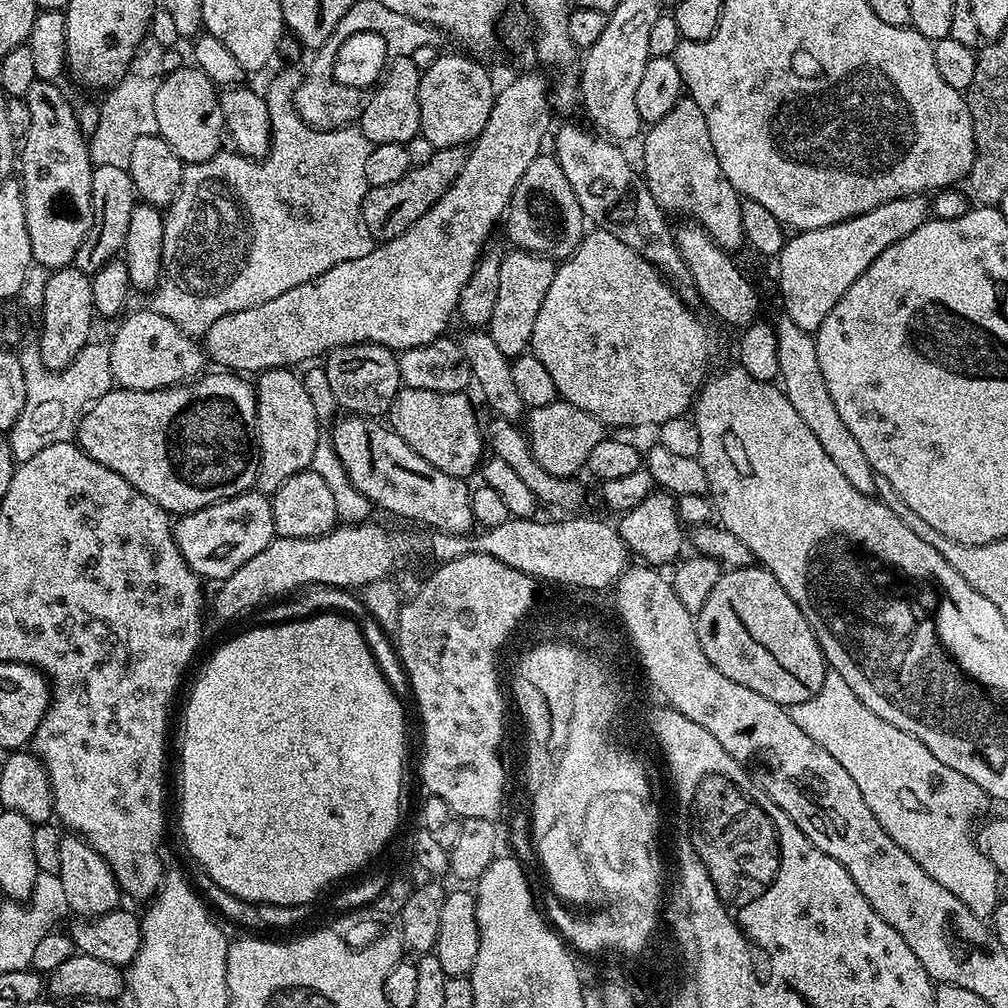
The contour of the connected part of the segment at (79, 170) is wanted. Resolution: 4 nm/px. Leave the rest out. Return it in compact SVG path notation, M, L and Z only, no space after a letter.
M36 80L34 86L30 86L30 90L23 96L26 106L30 106L30 130L22 137L22 147L18 152L18 179L20 189L24 191L30 250L33 261L44 270L69 267L75 261L78 246L82 246L92 225L94 165L89 152L89 141L80 129L80 120L76 117L71 102L64 97L64 92L58 85L59 83L50 80Z

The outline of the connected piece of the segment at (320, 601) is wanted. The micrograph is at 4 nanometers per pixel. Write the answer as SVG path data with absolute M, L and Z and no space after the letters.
M318 584L303 589L299 593L299 596L300 604L296 600L289 599L287 601L287 603L289 602L288 605L280 602L275 606L269 607L267 609L267 611L269 610L269 621L284 622L289 618L307 618L321 612L337 612L339 616L348 617L348 619L356 623L362 630L362 634L366 638L366 646L370 646L370 650L374 654L374 662L378 662L378 670L382 670L382 674L386 678L390 690L394 690L394 694L401 698L411 697L412 685L408 682L408 675L404 669L404 663L400 661L400 653L396 650L393 637L389 633L384 632L382 626L375 620L374 615L364 605L363 599L355 591L346 588L331 588L325 584Z

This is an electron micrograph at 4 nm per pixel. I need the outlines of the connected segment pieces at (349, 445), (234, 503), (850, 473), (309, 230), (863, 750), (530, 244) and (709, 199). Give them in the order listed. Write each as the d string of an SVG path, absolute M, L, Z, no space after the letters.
M344 414L332 426L333 450L349 476L351 487L358 489L379 511L381 508L404 520L417 520L429 524L429 529L455 536L467 536L473 531L472 497L469 485L464 485L467 483L461 477L442 474L438 466L430 466L391 427L383 428L375 419Z
M249 490L197 512L181 515L175 521L174 531L178 550L196 575L205 581L222 582L234 574L234 570L250 562L250 558L254 558L254 554L261 552L276 536L272 502L267 495Z
M783 314L777 316L777 320L774 320L774 327L778 338L778 370L780 371L778 380L790 406L794 406L794 410L798 410L802 422L806 422L806 426L810 426L814 438L818 438L822 450L826 450L826 454L830 454L834 466L838 466L838 470L842 470L842 474L848 479L850 486L854 486L854 490L867 496L873 495L876 492L875 478L877 474L870 466L870 462L866 462L866 454L862 450L862 446L858 446L858 438L854 438L854 434L850 434L846 422L842 422L842 417L834 406L834 398L830 398L826 378L822 378L822 366L818 366L818 350L813 333L802 330L802 326L795 324L789 316Z
M288 68L280 72L268 84L266 99L270 110L272 123L272 150L267 156L259 160L237 154L232 150L221 150L214 158L201 164L189 164L184 169L184 177L180 183L180 193L168 205L163 213L164 233L162 234L162 266L160 267L160 280L151 293L151 311L170 318L180 327L181 332L189 334L203 334L214 326L218 318L226 318L226 314L234 314L238 310L250 310L250 306L258 306L262 302L270 302L270 298L278 298L278 294L286 294L286 290L294 290L294 286L302 286L311 280L317 280L326 270L335 264L350 262L354 258L362 258L362 254L370 254L374 247L372 235L366 230L364 219L361 218L362 202L368 192L366 182L366 158L370 158L373 145L360 133L359 127L331 128L329 132L322 132L312 128L305 122L296 109L296 91L302 79L301 69Z
M829 671L825 675L822 690L818 690L814 698L791 705L790 711L794 722L798 722L798 726L802 726L802 730L806 730L806 734L810 734L810 738L822 746L822 750L838 758L850 778L858 782L858 790L862 790L862 798L866 798L866 806L874 810L874 818L878 818L882 830L886 830L886 834L890 834L890 838L894 838L894 842L898 842L898 846L902 846L906 854L910 854L910 858L914 858L914 862L918 862L918 866L922 866L922 870L934 878L934 882L946 886L946 890L950 890L950 894L954 894L954 898L962 901L974 915L991 917L1002 896L1002 881L994 862L982 854L975 842L974 824L972 828L972 819L990 805L988 793L974 786L966 774L958 774L958 770L950 770L950 766L938 762L938 758L934 758L934 754L930 754L930 750L926 750L918 738L878 718L878 714L874 714L874 710L870 710L870 706L866 706L858 694L850 690L850 686L846 686L846 678L836 672Z
M541 154L530 162L508 203L506 224L507 220L509 238L517 249L525 252L550 254L551 259L563 262L580 245L586 235L584 211L578 206L578 198L574 198L574 190L555 155Z
M681 98L666 118L643 133L643 140L642 175L650 194L654 194L654 202L665 213L681 212L691 223L705 228L719 248L744 248L742 197L730 186L730 178L722 174L722 166L718 166L718 154L714 154L714 142L710 142L710 130L706 130L706 114L702 114L698 102Z

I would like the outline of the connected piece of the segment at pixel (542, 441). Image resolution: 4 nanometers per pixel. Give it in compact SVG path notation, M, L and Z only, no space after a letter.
M557 398L550 406L538 406L531 409L526 416L526 437L532 457L550 474L555 476L575 477L579 468L587 465L594 446L606 438L606 426L596 416L586 410L578 410L568 400Z

